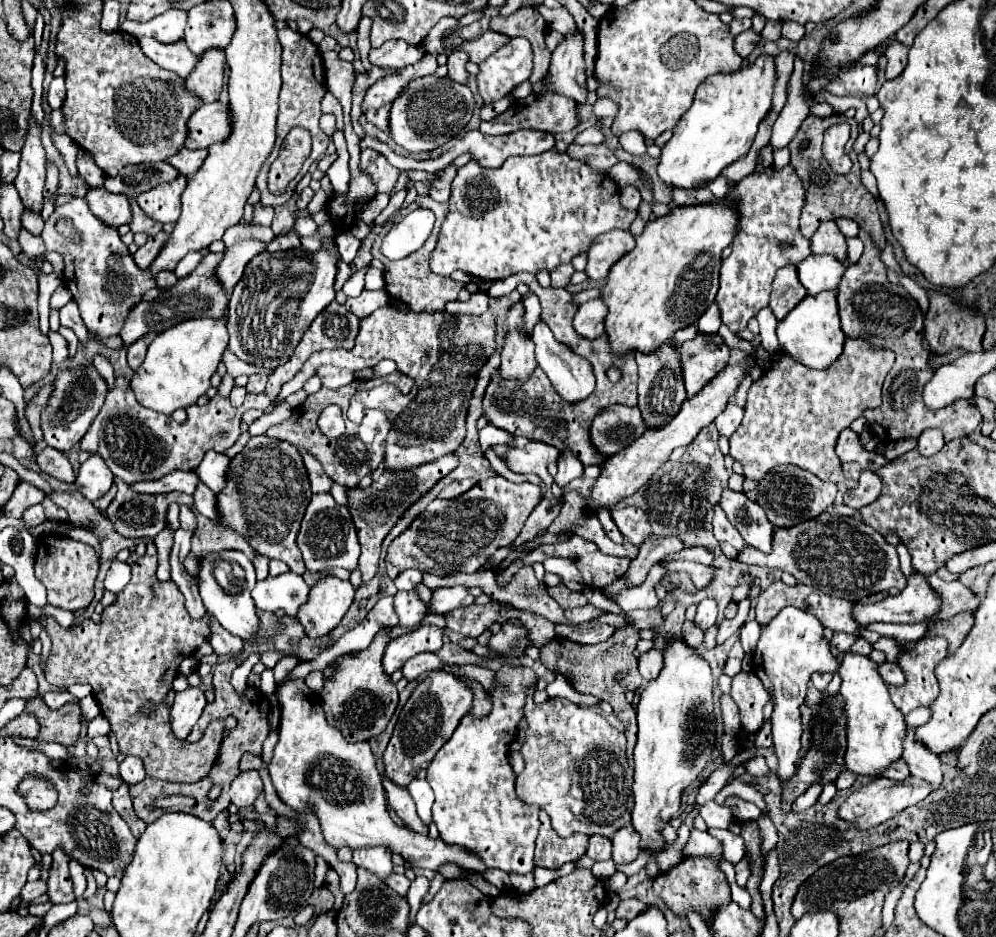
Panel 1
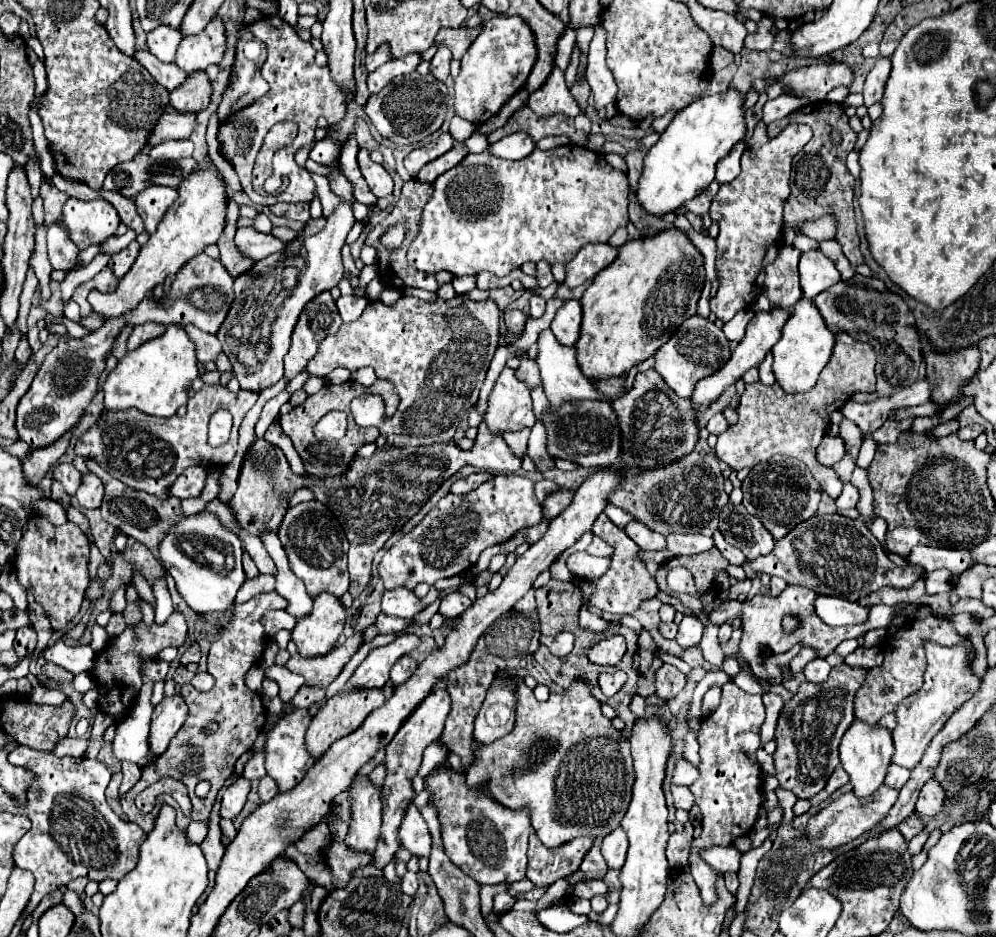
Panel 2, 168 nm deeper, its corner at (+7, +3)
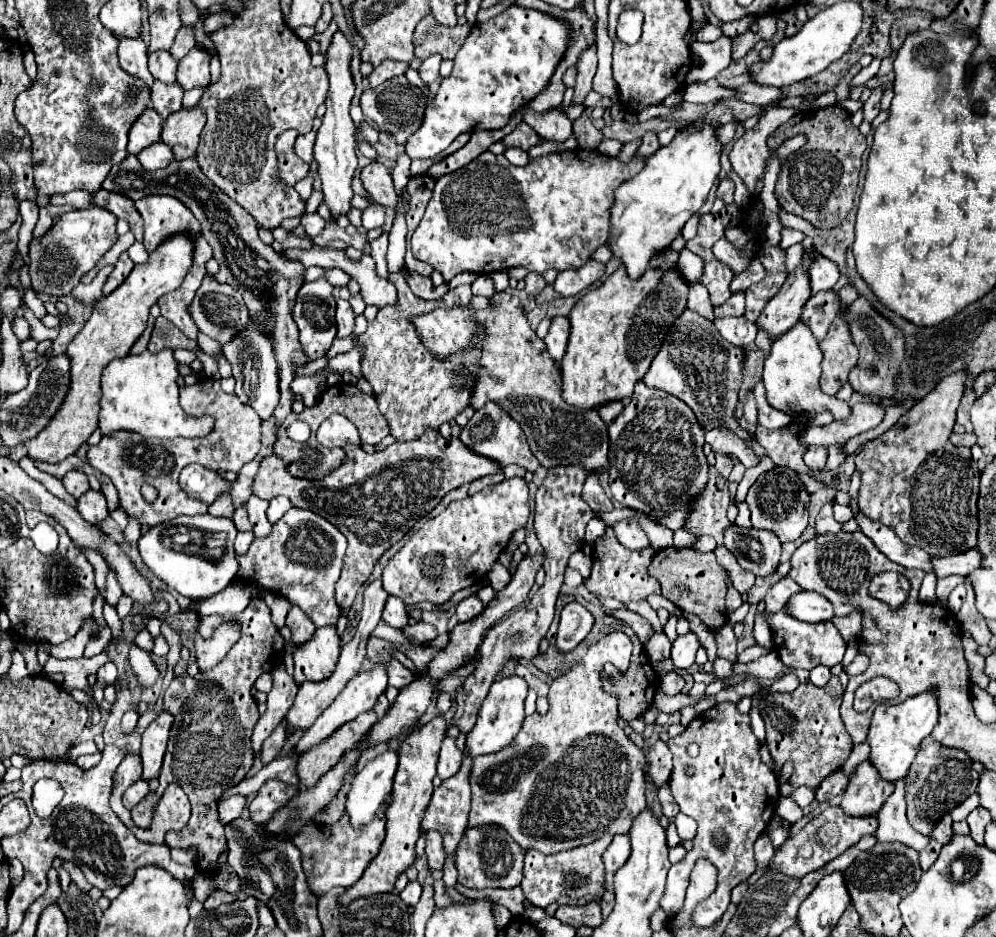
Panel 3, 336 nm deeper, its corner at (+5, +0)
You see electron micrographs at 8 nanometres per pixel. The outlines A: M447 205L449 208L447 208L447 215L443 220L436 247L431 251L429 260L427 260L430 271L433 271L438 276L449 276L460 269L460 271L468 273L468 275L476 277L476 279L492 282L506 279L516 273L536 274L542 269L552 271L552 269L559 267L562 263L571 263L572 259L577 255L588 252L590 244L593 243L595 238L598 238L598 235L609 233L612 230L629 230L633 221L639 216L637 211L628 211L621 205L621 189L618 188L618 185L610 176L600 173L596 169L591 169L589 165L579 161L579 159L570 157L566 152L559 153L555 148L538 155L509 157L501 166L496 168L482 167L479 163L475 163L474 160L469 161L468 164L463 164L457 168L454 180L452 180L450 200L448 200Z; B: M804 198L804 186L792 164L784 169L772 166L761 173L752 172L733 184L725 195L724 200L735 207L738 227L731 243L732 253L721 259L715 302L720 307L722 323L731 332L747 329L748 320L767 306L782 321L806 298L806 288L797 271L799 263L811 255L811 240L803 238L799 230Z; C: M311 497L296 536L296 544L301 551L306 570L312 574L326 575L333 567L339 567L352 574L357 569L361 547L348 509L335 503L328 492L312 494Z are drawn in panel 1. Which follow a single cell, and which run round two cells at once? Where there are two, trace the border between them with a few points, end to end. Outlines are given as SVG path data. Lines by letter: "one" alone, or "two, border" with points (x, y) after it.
A: one
B: two, border (796, 266), (791, 263), (785, 264), (776, 273), (771, 282), (769, 305)
C: one

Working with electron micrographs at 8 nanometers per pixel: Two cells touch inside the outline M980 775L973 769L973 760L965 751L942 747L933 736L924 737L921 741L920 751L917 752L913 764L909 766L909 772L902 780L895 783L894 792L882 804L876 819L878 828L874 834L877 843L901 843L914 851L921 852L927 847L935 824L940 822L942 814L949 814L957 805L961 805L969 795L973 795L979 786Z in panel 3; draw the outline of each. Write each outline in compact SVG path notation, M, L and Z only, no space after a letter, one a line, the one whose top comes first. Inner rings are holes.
M933 736L924 737L909 772L905 774L906 817L911 827L930 837L942 814L949 814L961 805L979 786L980 775L973 769L973 760L965 751L942 747Z
M898 780L894 792L882 804L876 815L878 828L874 834L877 843L901 843L914 851L921 852L927 847L930 837L927 837L909 824L906 817L905 782Z

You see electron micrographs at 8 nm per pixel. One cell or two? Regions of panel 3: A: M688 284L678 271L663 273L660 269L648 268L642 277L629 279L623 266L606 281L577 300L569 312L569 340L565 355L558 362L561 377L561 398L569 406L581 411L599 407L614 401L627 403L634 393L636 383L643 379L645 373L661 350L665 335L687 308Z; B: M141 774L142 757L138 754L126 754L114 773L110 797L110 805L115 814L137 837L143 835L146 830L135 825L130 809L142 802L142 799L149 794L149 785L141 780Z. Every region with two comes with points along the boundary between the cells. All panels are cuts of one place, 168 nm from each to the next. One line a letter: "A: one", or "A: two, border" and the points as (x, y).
A: one
B: two, border (140, 780), (133, 782), (121, 796), (122, 804), (129, 810)

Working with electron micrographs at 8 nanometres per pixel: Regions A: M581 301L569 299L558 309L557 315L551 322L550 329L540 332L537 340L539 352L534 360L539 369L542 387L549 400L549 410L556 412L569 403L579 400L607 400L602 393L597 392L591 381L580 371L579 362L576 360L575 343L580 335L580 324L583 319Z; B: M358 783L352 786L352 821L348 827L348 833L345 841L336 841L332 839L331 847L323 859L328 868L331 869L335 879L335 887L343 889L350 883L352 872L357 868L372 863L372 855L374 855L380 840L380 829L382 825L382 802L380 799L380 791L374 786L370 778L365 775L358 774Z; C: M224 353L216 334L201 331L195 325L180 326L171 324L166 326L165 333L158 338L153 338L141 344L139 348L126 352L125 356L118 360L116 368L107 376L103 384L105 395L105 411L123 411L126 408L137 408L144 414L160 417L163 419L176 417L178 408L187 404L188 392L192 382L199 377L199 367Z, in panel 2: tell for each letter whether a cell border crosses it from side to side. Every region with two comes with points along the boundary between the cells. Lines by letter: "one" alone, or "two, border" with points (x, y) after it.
A: two, border (549, 329), (558, 341), (565, 345), (573, 346)
B: two, border (345, 841), (344, 843), (350, 849), (364, 851), (371, 855)
C: two, border (184, 327), (188, 337), (194, 343), (197, 359), (202, 364)

